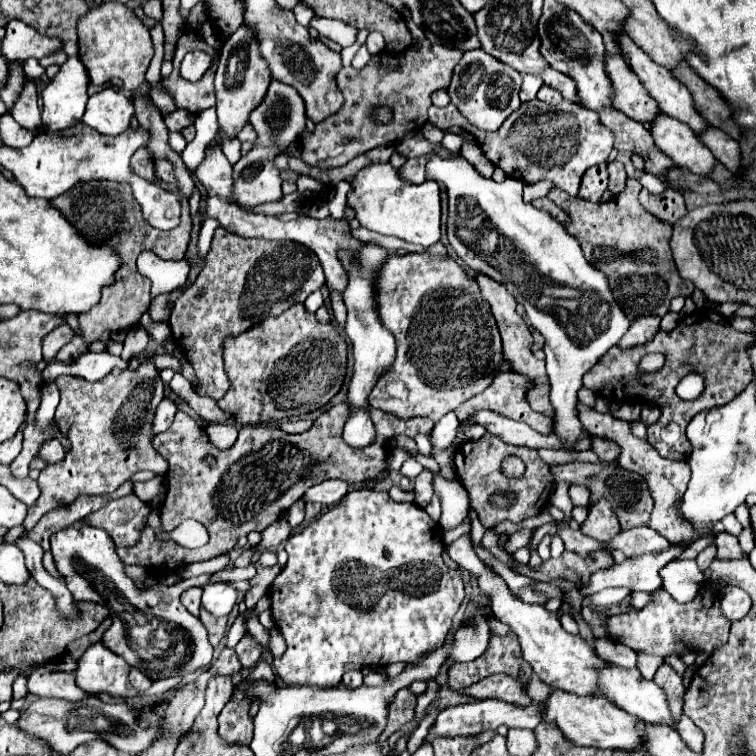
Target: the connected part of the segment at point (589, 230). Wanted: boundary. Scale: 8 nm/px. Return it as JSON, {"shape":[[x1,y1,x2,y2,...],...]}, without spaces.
{"shape":[[628,178,624,192,620,192,618,196,610,198,604,204,600,204,600,202,586,202,579,196,568,196,560,188,552,188,548,192,548,198,558,208,562,208,568,214,568,218,570,218,568,224,564,224,566,232,572,234,574,238,578,238,578,242,582,246,582,252,588,258,588,262,596,270,600,270,600,272,604,272,608,276,608,284,612,288,612,294,616,296,616,302,620,304,620,308,624,308,628,320,636,320,640,316,650,316,650,314,664,316,670,310,670,300,672,298,676,298,676,296,690,296,694,292,694,284,684,280,684,278,680,278,680,274,676,270,676,264,672,260,672,252,670,252,670,246,668,246,670,236,672,236,672,226,668,222,648,214,640,206,640,202,638,202,640,188,642,186,640,186,638,180]]}

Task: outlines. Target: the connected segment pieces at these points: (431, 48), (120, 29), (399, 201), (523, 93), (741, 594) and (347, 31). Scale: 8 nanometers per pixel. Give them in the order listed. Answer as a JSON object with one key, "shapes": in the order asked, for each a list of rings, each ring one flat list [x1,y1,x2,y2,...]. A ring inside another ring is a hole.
{"shapes":[[[424,40,424,42,416,42,416,54,406,52,404,56,402,54,392,56,380,52,372,56,366,68,362,70,354,70,352,66,342,68,336,76,336,82,346,102,340,112,316,124,314,132,300,134,300,142,302,142,300,158,308,166,328,170,328,168,344,166,352,158,376,146,398,142,410,130,420,130,428,120,426,110,432,104,432,94,440,88,448,88,454,66,460,62,460,58,462,58,460,50,446,48,442,44,430,44,428,40],[378,104,392,108,394,118,390,124,378,124,368,116,368,112]],[[102,2,96,8,90,8,76,24,80,52,78,58,86,66,90,82,104,86,106,82,118,78,128,90,136,90,144,82,144,74,152,60,154,48,148,28,142,20,120,2]],[[372,164,356,174,348,192,348,204,360,224,378,234,396,236,420,246,432,246,440,240,440,188,436,182,408,184,398,178,396,168,390,164]],[[524,76,522,88,520,88,520,100,522,100,522,102,526,102,526,100,536,98,536,92,538,92,538,88,540,88,540,86,542,86,540,76]],[[724,588,720,594,720,604,722,604,726,618,734,622,734,620,744,618,750,612,752,600,742,588]],[[314,16,312,22,310,22,312,28,318,30,320,36,326,36,334,42,338,42,340,46,350,46,354,44,356,40,356,28,354,26,348,26,346,22,340,22,340,20,328,20,328,18,320,18,320,16]]]}

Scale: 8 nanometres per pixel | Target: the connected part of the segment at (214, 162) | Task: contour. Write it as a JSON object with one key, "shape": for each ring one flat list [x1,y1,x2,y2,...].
{"shape":[[222,134,216,136,216,144,204,150,204,160,198,164,194,176,212,196,230,196,232,190,232,164,222,152]]}

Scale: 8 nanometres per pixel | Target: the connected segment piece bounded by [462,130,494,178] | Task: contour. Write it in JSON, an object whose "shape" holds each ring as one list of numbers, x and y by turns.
{"shape":[[462,130,462,152,464,152,464,158,466,158,482,176,486,176,486,178,492,176,494,166,490,164,490,160,486,160,486,156,482,154,482,150,480,150,480,146,476,144,474,136,472,136,470,132,466,132,466,130]]}

